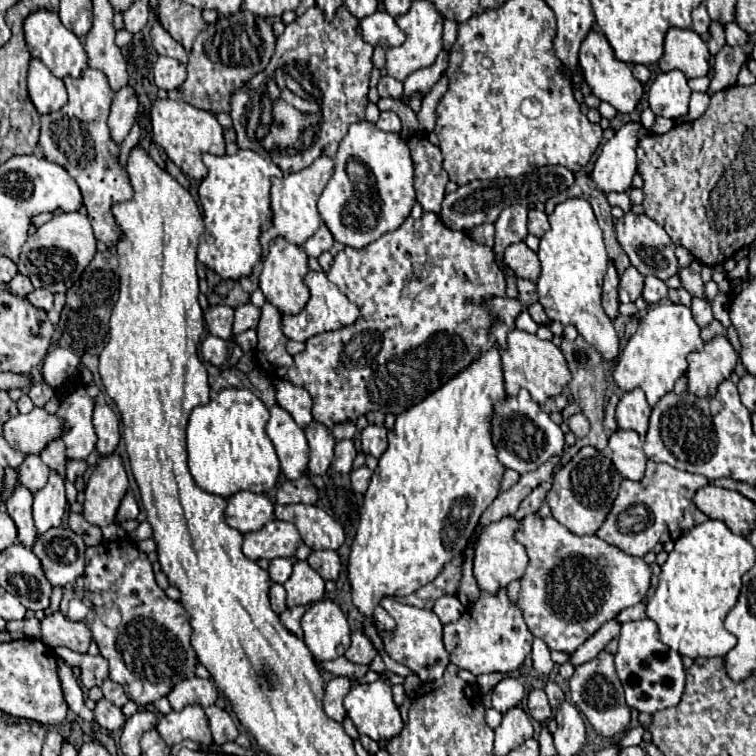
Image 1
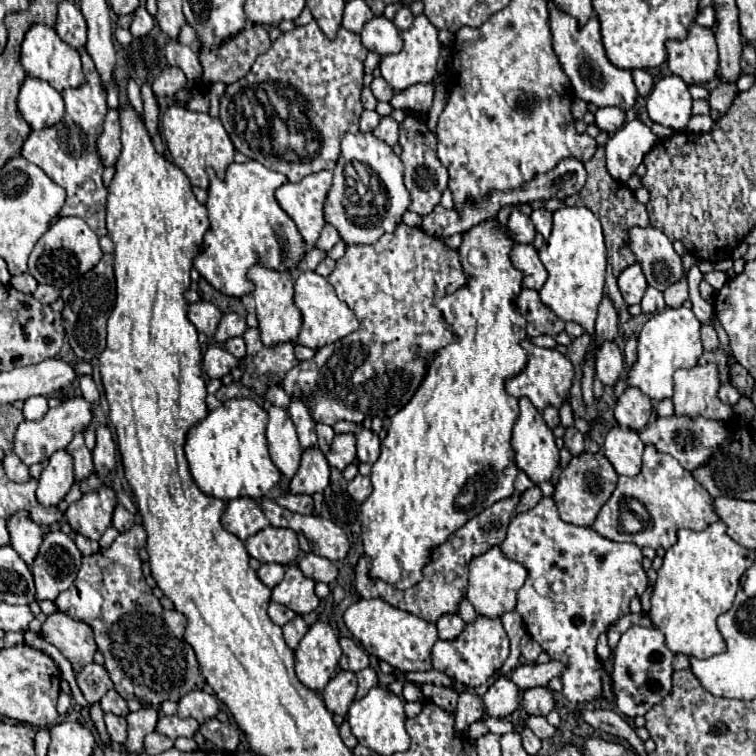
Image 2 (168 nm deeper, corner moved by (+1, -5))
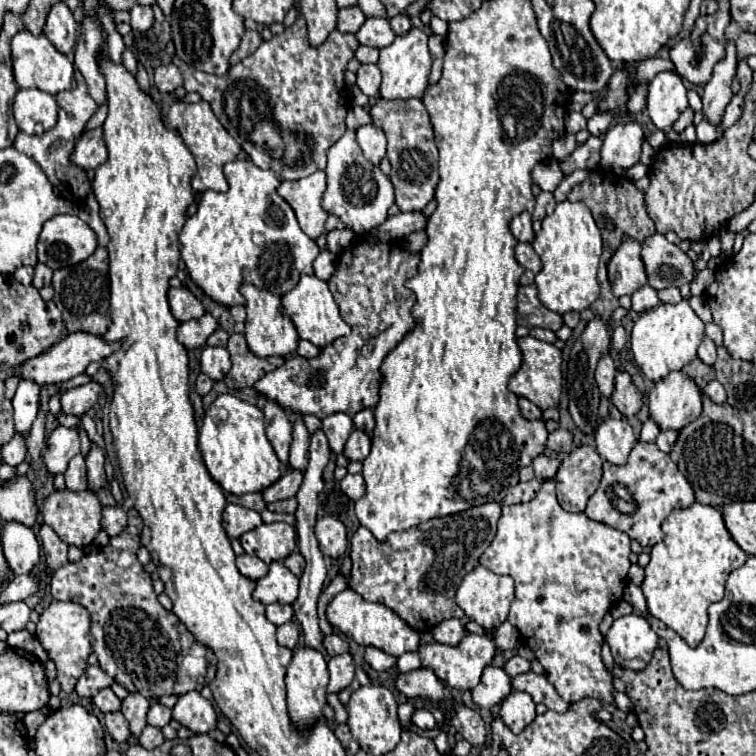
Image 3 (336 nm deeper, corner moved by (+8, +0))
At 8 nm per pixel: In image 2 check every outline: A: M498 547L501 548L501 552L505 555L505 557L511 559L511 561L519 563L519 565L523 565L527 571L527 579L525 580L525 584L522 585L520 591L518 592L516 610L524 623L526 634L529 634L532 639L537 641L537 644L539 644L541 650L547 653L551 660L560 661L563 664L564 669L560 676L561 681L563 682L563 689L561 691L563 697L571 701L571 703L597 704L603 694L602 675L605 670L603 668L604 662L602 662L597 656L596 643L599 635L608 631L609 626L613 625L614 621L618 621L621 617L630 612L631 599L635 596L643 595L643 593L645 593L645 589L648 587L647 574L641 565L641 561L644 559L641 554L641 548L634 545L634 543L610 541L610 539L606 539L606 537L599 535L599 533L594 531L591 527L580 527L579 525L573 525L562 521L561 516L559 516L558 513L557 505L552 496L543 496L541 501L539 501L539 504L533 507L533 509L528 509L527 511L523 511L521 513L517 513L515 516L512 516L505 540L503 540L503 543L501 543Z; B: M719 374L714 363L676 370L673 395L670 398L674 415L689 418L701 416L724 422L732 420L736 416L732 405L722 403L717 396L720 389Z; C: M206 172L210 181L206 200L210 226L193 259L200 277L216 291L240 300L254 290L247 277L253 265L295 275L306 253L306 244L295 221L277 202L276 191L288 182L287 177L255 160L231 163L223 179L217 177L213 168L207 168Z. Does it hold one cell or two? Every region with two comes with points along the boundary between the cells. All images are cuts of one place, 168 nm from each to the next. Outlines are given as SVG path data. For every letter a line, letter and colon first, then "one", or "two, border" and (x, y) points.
A: one
B: one
C: one

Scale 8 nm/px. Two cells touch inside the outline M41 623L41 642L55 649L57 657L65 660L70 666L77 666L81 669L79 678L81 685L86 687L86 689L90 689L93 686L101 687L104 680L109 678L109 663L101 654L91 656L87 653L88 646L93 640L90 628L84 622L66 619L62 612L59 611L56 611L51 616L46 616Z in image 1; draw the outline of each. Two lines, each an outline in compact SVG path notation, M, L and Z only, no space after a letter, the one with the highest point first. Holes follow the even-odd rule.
M56 611L46 616L41 625L41 642L53 649L64 647L77 654L86 654L92 642L90 628L84 622L66 619Z
M64 647L55 648L55 652L57 657L65 660L70 666L81 669L79 681L86 689L93 686L101 687L104 680L109 678L109 663L101 654L97 656L91 656L88 653L77 654Z

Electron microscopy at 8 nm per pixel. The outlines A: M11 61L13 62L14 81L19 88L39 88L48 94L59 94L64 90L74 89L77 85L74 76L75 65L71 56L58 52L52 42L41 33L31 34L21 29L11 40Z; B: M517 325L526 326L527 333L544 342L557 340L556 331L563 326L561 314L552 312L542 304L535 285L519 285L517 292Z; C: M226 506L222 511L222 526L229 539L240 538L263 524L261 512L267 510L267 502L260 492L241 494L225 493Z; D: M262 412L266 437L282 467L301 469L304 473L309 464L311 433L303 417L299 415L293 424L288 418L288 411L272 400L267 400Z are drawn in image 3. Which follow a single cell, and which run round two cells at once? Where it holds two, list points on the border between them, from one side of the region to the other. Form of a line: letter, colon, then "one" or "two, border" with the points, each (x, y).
A: one
B: two, border (526, 330), (538, 326), (546, 327), (554, 333)
C: two, border (227, 503), (238, 503), (260, 513)
D: two, border (293, 424), (288, 451), (288, 465)

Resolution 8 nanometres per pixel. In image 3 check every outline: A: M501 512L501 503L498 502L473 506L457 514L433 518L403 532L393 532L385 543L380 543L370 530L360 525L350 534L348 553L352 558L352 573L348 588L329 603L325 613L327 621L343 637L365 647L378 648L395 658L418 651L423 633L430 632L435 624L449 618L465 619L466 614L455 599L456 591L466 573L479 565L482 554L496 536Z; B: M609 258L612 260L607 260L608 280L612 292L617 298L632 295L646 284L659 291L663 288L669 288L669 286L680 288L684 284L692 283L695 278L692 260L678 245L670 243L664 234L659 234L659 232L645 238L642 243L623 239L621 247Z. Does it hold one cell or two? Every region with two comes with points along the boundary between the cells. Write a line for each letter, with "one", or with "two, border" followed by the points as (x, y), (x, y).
A: two, border (348, 588), (354, 589), (365, 600), (383, 603), (395, 611), (409, 625), (423, 632)
B: two, border (641, 243), (639, 255), (644, 267), (647, 283)

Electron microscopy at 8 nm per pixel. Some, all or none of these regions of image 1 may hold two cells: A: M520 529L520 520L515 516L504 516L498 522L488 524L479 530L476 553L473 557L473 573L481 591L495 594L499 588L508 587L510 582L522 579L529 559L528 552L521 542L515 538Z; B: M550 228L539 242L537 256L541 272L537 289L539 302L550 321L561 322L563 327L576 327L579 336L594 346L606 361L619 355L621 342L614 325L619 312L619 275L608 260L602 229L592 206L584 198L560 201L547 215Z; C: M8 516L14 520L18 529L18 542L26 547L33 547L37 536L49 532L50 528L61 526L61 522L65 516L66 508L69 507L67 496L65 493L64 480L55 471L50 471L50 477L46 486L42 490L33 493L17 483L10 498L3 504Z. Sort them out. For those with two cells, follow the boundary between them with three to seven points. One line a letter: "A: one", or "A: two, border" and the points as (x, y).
A: one
B: two, border (609, 262), (606, 265), (602, 279), (600, 301), (605, 313), (614, 322)
C: two, border (33, 493), (31, 505), (32, 521), (37, 535)

